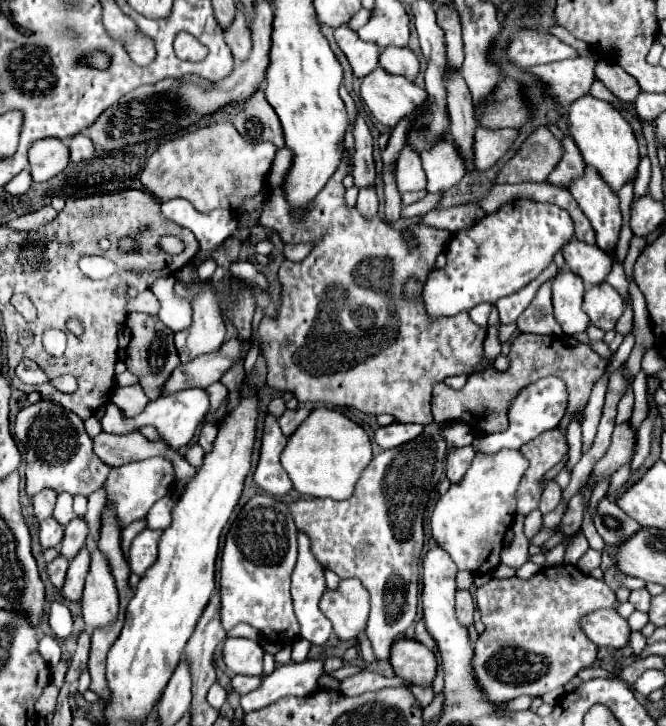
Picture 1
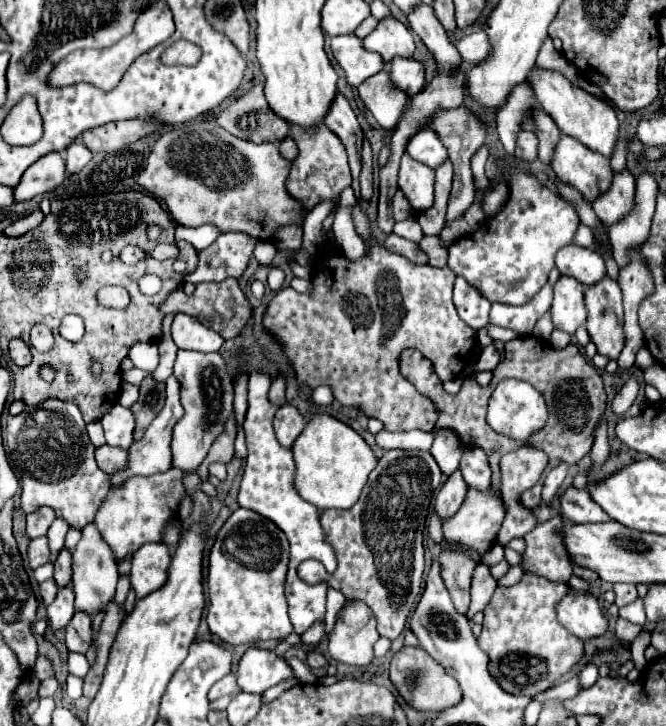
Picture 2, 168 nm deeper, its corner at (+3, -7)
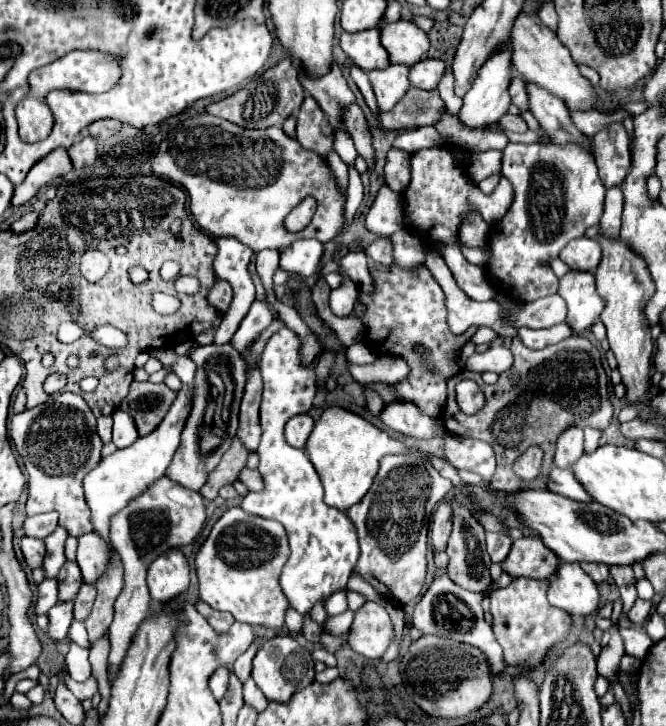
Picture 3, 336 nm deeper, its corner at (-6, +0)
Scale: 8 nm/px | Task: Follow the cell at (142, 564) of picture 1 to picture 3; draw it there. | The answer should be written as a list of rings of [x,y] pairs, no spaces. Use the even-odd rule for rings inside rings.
[[[180,549],[160,553],[148,567],[148,589],[152,601],[164,603],[186,593],[190,583],[190,567]]]

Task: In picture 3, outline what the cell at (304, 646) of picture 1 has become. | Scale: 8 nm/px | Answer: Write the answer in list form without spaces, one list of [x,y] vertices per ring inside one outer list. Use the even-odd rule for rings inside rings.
[[[346,589],[334,593],[332,597],[328,597],[328,599],[324,601],[324,609],[326,609],[328,617],[334,617],[334,615],[344,613],[344,611],[348,609],[348,607],[346,607]]]

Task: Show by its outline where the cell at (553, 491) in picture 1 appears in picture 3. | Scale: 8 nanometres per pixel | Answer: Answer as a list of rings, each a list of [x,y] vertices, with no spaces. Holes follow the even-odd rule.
[[[568,429],[558,441],[554,465],[560,469],[570,469],[582,453],[582,429]]]

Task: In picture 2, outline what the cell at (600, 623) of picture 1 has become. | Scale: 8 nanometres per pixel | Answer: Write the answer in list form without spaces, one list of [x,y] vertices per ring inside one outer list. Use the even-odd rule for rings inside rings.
[[[571,586],[567,590],[567,596],[559,600],[557,618],[581,640],[601,636],[607,630],[607,618],[599,608],[597,598],[585,590],[575,590]]]

